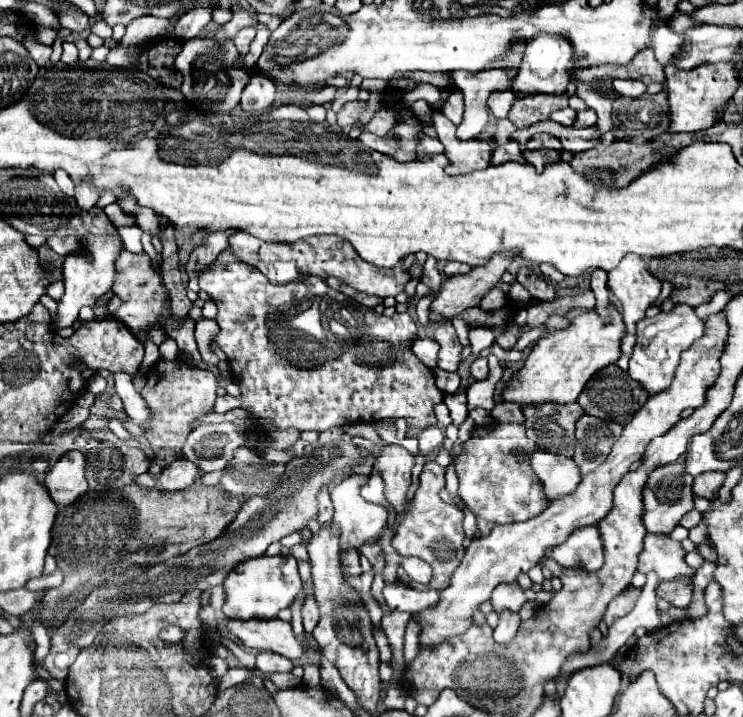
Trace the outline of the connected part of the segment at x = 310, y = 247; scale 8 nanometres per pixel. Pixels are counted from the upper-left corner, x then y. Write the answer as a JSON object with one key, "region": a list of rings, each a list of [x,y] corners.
{"region":[[[235,231],[229,235],[229,249],[239,261],[243,261],[251,267],[257,267],[273,285],[291,283],[291,281],[297,281],[307,275],[315,275],[321,279],[337,277],[357,291],[377,295],[377,297],[389,297],[389,295],[395,297],[397,293],[401,293],[405,289],[407,281],[411,281],[411,271],[405,271],[403,263],[397,263],[397,267],[383,271],[383,269],[359,259],[359,255],[351,247],[351,243],[347,243],[345,239],[335,237],[335,235],[299,239],[295,243],[271,243],[271,241],[261,241],[253,235],[247,235],[245,231]]]}

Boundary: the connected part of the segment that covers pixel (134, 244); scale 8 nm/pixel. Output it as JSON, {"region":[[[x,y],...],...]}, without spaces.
{"region":[[[113,223],[113,227],[115,227],[117,235],[123,239],[123,245],[129,253],[143,253],[143,247],[141,247],[141,235],[143,233],[139,231],[139,227],[135,227],[135,225],[115,225],[115,223]]]}

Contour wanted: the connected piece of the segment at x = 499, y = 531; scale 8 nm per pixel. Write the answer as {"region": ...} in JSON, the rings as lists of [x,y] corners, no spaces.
{"region":[[[723,313],[709,315],[707,331],[703,339],[699,339],[695,347],[689,347],[681,355],[681,363],[675,371],[675,379],[671,387],[657,395],[647,397],[647,403],[633,415],[633,419],[625,425],[623,435],[613,443],[613,449],[607,455],[607,459],[595,471],[583,475],[579,487],[571,495],[551,501],[541,515],[529,521],[493,527],[491,535],[477,537],[471,541],[471,545],[465,549],[465,557],[461,559],[461,565],[455,569],[451,577],[449,587],[441,591],[439,603],[413,615],[413,619],[421,625],[421,633],[419,633],[421,647],[433,647],[447,641],[449,637],[465,633],[473,625],[473,615],[475,611],[479,611],[479,605],[491,599],[491,591],[499,583],[517,581],[519,575],[527,573],[531,567],[535,567],[541,561],[541,557],[545,557],[547,549],[561,545],[575,529],[599,523],[611,511],[615,485],[629,471],[631,463],[643,457],[647,443],[653,437],[667,433],[681,419],[683,409],[687,407],[695,409],[703,405],[703,395],[707,387],[711,387],[711,381],[717,379],[719,375],[719,355],[723,351],[725,339],[727,339],[727,323]]]}

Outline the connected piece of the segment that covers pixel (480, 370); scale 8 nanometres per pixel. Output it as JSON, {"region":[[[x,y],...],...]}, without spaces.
{"region":[[[477,357],[473,363],[471,363],[471,367],[469,367],[469,371],[471,371],[471,377],[475,379],[475,381],[479,381],[479,379],[485,379],[487,377],[487,359],[485,357]]]}

